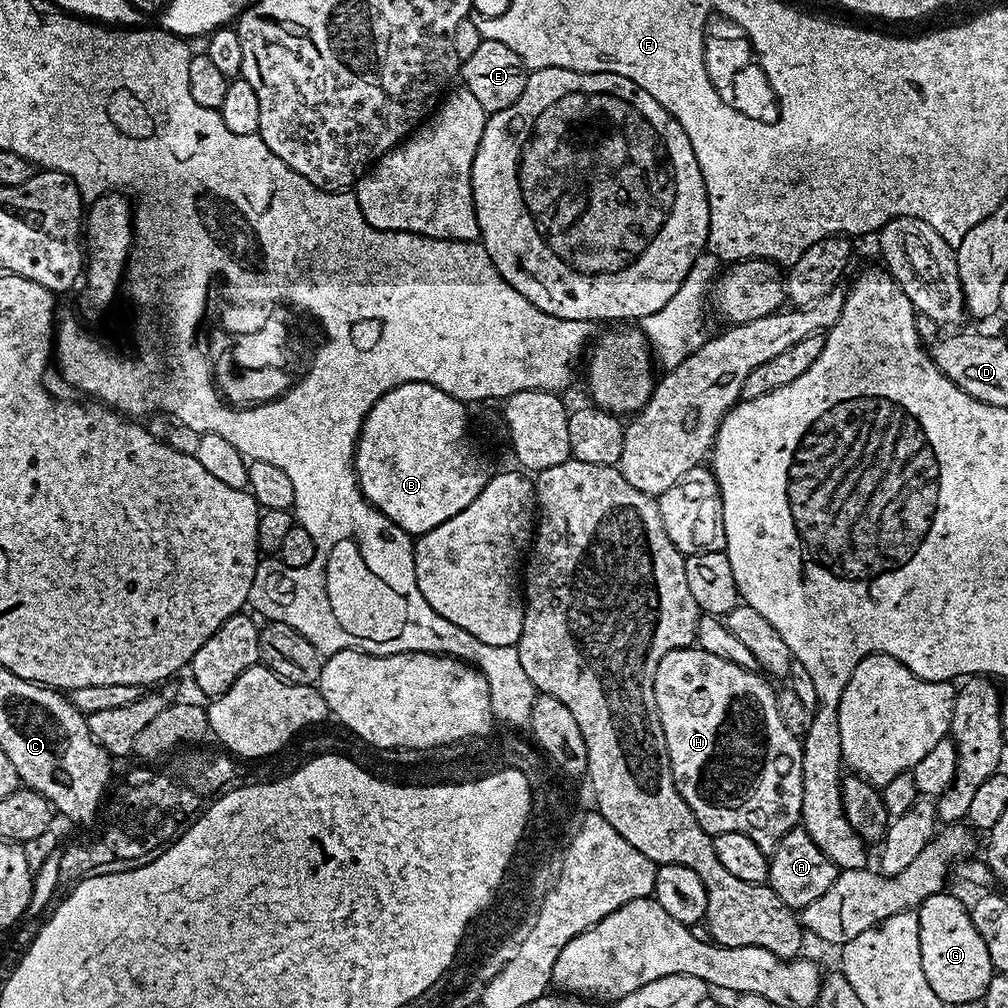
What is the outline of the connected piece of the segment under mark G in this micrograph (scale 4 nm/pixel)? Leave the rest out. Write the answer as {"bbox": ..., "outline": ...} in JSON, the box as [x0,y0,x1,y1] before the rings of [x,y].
{"bbox":[918,892,994,1005],"outline":[[[935,892],[918,906],[922,971],[930,988],[944,1005],[972,1004],[975,1000],[977,1003],[994,975],[990,950],[986,950],[982,934],[974,930],[969,905],[951,896],[950,892]]]}

